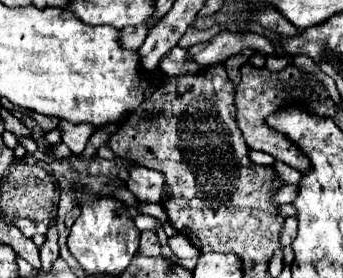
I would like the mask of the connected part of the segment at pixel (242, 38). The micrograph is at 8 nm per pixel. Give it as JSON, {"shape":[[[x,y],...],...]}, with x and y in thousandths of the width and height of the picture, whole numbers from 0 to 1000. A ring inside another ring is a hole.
{"shape":[[[650,108],[615,144],[580,151],[545,173],[545,209],[563,216],[569,230],[586,230],[592,245],[609,245],[609,237],[656,223],[668,201],[703,187],[708,173],[738,173],[743,187],[761,187],[761,194],[802,194],[796,158],[773,129],[755,129],[738,115],[679,122],[679,115]]]}

